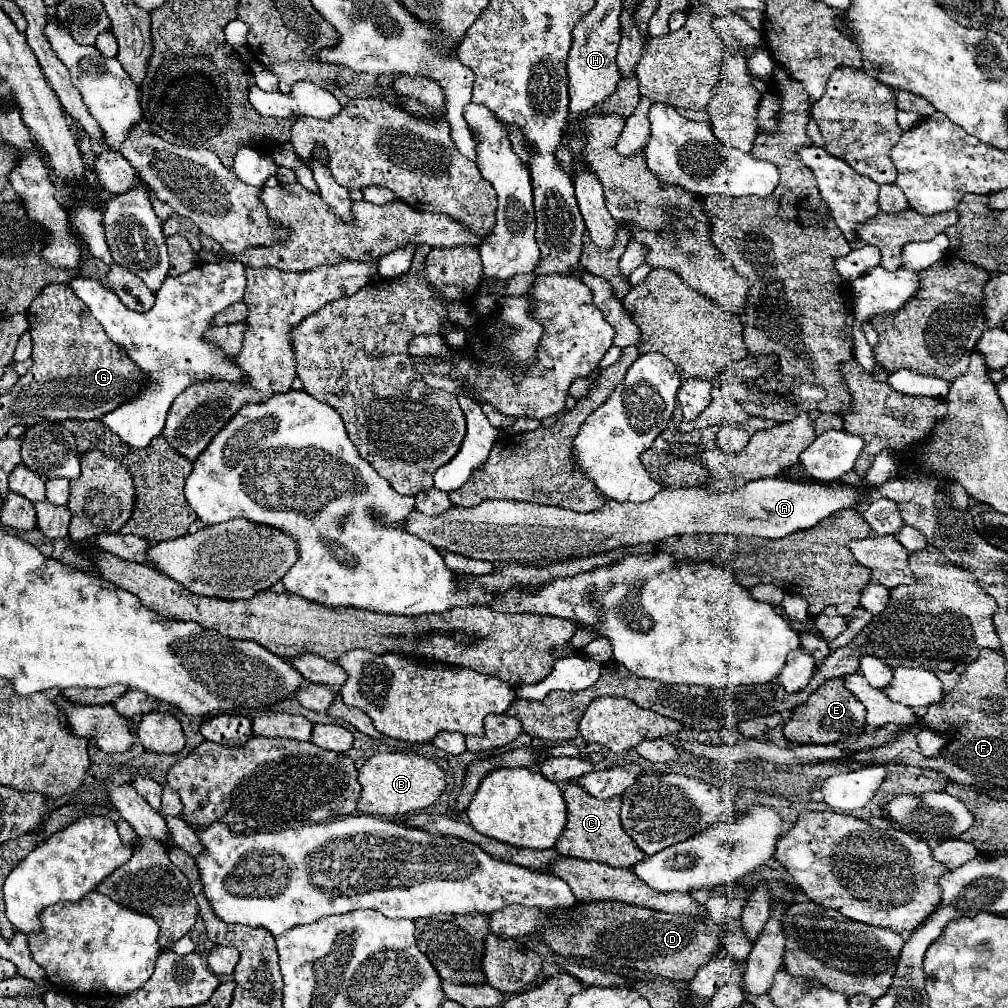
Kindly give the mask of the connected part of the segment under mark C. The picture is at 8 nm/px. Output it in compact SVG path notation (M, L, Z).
M568 782L564 788L564 800L568 806L568 824L556 842L556 850L562 856L604 862L604 864L620 866L620 868L634 866L636 862L644 858L644 852L640 852L636 844L632 842L632 838L622 830L622 824L620 824L622 798L620 796L600 800L588 794L578 782Z

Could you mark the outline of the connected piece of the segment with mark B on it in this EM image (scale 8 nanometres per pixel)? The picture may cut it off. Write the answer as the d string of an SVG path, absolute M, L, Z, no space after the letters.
M374 754L358 770L358 782L362 786L358 812L378 816L402 816L430 806L444 790L444 772L428 758L420 754Z

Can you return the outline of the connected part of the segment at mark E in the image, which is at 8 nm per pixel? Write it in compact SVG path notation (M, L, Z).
M844 678L826 680L802 706L792 712L790 722L784 726L784 736L790 742L798 744L832 744L840 742L840 738L860 736L866 726L866 710L864 704L850 692L844 690Z

